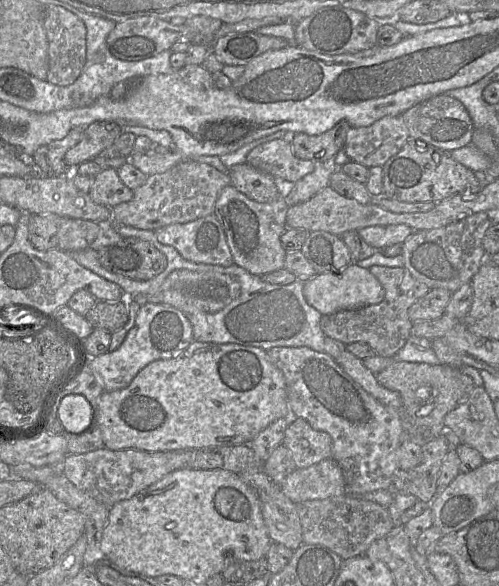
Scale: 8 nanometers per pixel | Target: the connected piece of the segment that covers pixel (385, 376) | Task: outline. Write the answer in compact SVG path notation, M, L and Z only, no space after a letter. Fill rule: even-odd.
M398 360L376 374L376 378L380 385L400 395L408 416L422 429L428 430L432 437L443 433L446 414L463 402L475 387L473 380L458 368Z

